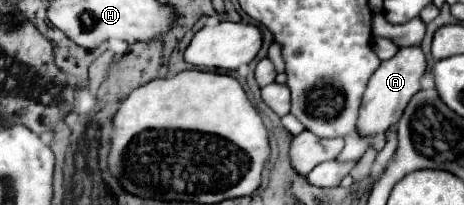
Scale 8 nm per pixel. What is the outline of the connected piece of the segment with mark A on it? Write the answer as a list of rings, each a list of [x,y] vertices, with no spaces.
[[[419,45],[399,49],[395,53],[395,57],[383,61],[379,65],[379,69],[373,73],[373,77],[369,79],[367,91],[363,95],[363,103],[359,109],[359,123],[357,123],[359,135],[383,133],[391,125],[395,125],[399,121],[403,109],[407,107],[409,99],[421,89],[421,75],[425,73],[425,69],[427,69],[427,59]]]

